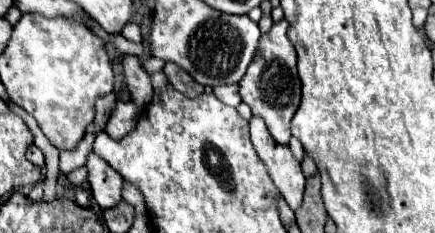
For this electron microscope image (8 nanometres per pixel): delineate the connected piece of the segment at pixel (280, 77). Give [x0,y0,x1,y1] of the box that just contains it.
[240,20,300,144]

